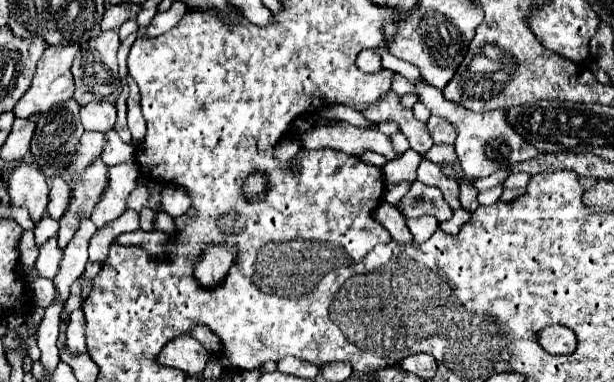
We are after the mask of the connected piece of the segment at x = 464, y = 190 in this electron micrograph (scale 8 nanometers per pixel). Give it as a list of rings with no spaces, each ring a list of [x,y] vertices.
[[[460,179],[458,183],[460,183],[460,205],[462,205],[462,209],[476,211],[476,207],[478,207],[478,201],[476,201],[478,191],[466,179]]]

